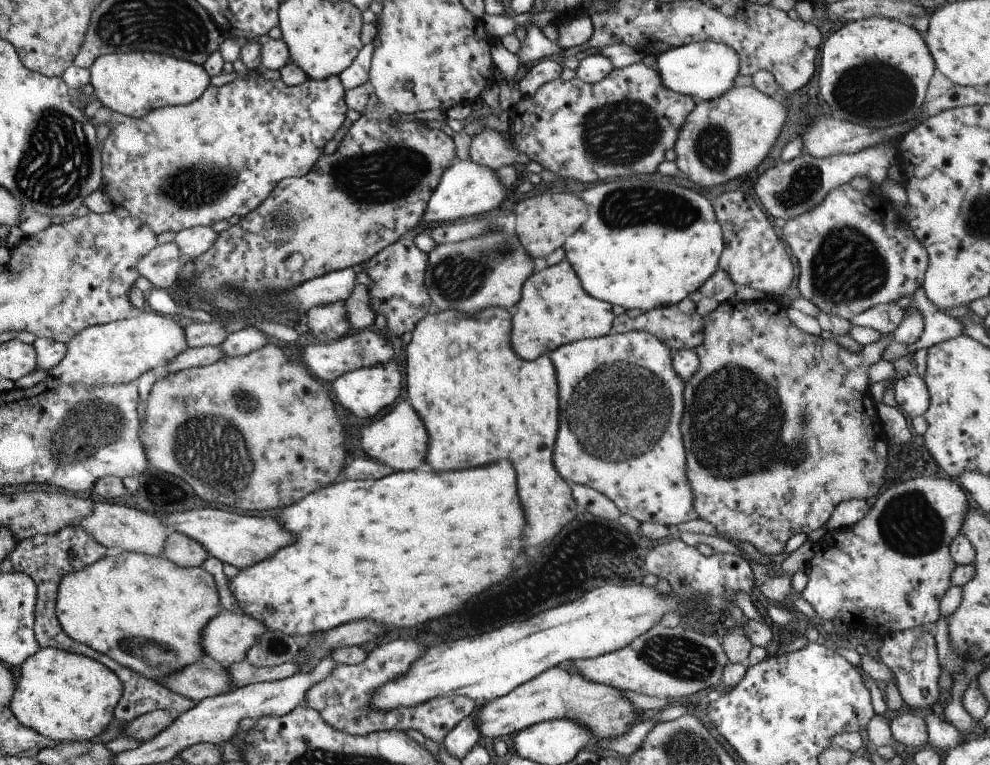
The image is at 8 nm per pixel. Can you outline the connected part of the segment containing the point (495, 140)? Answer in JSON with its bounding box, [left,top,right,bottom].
[469,129,531,171]

